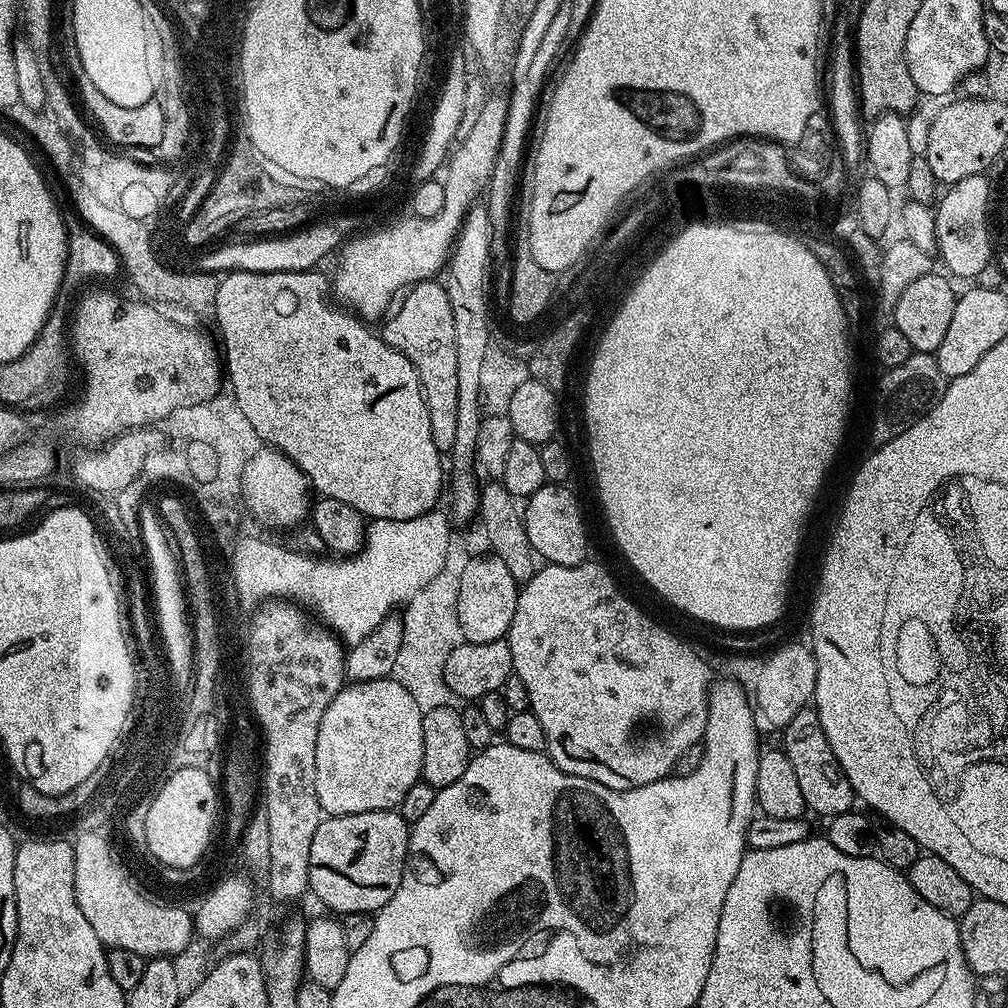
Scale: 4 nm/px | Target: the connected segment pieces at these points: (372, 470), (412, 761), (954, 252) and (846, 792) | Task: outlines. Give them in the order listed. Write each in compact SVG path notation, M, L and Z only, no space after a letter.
M309 270L307 272L235 272L230 274L230 278L221 287L216 296L216 307L214 309L214 317L216 316L216 324L220 327L219 343L222 345L222 364L226 369L226 380L232 383L230 393L232 394L235 404L241 408L245 414L247 421L254 426L254 430L260 435L261 441L267 447L274 448L281 452L286 458L290 458L298 466L298 470L302 470L304 477L308 479L309 485L313 489L317 488L320 496L329 496L330 498L338 498L338 502L346 502L346 506L350 506L354 510L358 510L360 515L372 520L405 520L406 518L418 518L422 514L433 511L437 507L436 504L440 500L440 491L446 488L446 464L442 461L442 453L438 450L438 446L434 446L434 434L430 434L430 414L426 410L426 402L424 401L424 392L420 389L420 379L414 370L414 366L403 356L398 350L394 350L385 341L383 335L371 332L369 325L361 320L359 316L353 314L349 309L334 302L330 295L330 280L326 275L323 276L320 270Z
M391 678L382 680L362 680L349 683L341 688L340 693L326 706L326 714L322 714L322 726L318 726L318 750L314 750L314 786L318 794L321 813L328 816L345 816L346 814L362 814L363 812L386 812L395 809L406 798L406 790L414 786L422 776L422 711L409 691Z
M987 175L962 178L962 182L951 185L935 205L938 256L944 259L945 266L949 268L947 271L953 277L961 276L964 280L971 276L972 279L978 278L982 270L993 263L993 244L989 240L988 227L982 219L982 206L989 185Z
M809 706L798 710L790 722L783 725L784 744L782 750L786 758L790 758L790 766L794 766L794 775L798 778L798 786L802 790L804 807L809 813L817 812L823 818L831 818L838 814L853 811L854 793L838 758L834 758L834 750L830 750L830 742L826 738L826 730L822 730L822 722L818 718L815 707Z

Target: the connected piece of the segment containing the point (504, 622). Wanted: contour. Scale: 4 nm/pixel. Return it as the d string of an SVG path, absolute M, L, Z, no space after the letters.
M491 554L475 556L463 571L458 591L458 623L464 640L469 644L503 640L514 618L518 585L510 574L506 562Z

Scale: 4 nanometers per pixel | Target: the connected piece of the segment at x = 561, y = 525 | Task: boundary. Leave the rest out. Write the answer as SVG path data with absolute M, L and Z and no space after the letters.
M545 482L533 496L527 497L523 505L522 515L526 526L526 538L530 538L530 546L533 553L541 561L558 566L574 566L585 563L588 552L588 528L584 525L584 512L580 509L580 500L571 492L571 487L562 484L550 484Z

